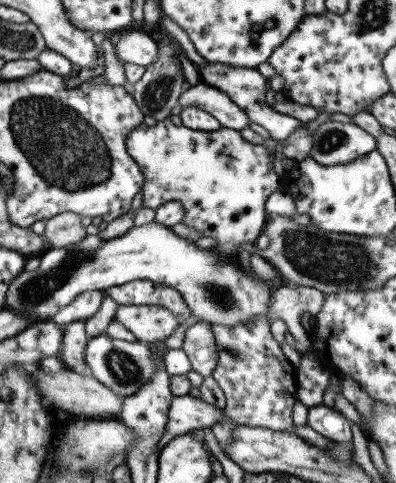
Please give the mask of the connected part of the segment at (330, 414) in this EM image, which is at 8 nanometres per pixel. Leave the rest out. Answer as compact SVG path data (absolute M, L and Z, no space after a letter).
M326 405L309 407L308 426L316 429L330 440L346 443L352 441L352 426L340 411L336 411Z

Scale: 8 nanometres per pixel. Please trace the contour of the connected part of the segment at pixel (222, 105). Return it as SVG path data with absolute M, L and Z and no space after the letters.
M203 82L191 87L178 98L178 106L198 106L214 116L221 127L242 131L250 127L250 118L242 108L236 106L224 92Z

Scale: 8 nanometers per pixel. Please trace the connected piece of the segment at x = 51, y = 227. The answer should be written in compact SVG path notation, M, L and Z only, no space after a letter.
M64 212L46 220L43 236L48 248L78 244L86 234L86 219L74 212Z

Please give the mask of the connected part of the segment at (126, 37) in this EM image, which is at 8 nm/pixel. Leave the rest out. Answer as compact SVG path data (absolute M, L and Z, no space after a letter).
M126 28L121 30L123 33L116 45L116 56L124 64L138 64L138 66L148 66L156 62L158 58L158 45L156 36L151 35L150 31L135 31Z

